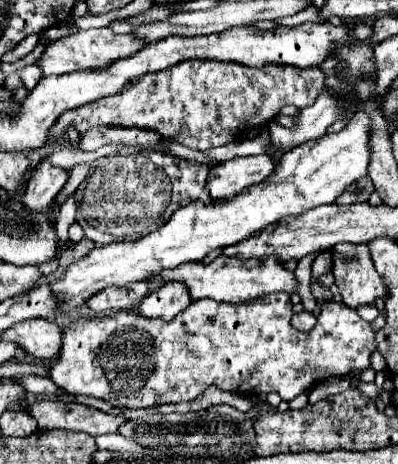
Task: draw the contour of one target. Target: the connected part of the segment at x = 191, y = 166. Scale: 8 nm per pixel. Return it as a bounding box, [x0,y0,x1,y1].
[150,152,210,212]

